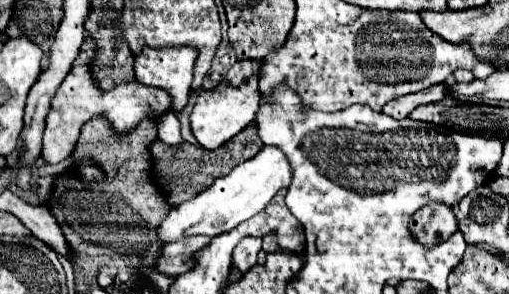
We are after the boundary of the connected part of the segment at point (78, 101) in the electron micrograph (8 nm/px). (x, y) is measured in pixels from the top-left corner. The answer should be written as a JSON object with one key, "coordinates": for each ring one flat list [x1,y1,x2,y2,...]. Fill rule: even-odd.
{"coordinates":[[87,38,81,46,81,52,77,56,77,60,73,62,71,72,67,74,67,78,63,80,63,84,59,86,53,102,51,102,51,110,45,118,45,134,43,134,43,158,49,164,57,164,61,160,67,160,71,156,71,152,75,150,79,136,81,136,81,126,95,118,95,116,103,116,111,122,111,130,117,136,129,134,133,128,137,128,137,124,145,118,159,122,159,118,171,110,173,98,167,90,159,88,159,86,147,86,141,84,139,80,133,82,125,82,121,86,115,86,113,90,103,90,97,84,95,74,91,72,91,64,97,58,97,42,95,38]]}

